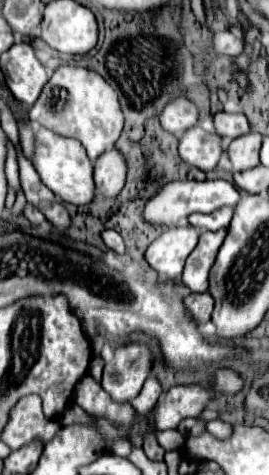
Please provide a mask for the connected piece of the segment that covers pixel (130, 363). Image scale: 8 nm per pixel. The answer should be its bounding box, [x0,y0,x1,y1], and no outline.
[102,344,152,404]

